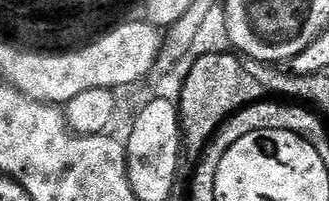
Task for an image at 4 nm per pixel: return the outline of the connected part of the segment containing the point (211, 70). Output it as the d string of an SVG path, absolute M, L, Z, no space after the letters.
M225 52L201 55L192 64L183 82L179 98L177 97L182 134L181 148L184 157L186 159L188 157L192 162L202 155L204 147L211 141L216 128L224 119L241 107L260 101L265 94L244 61L234 53Z

